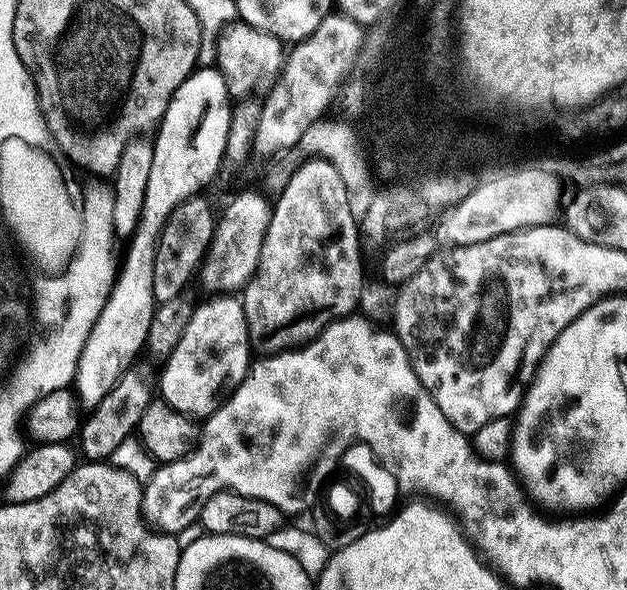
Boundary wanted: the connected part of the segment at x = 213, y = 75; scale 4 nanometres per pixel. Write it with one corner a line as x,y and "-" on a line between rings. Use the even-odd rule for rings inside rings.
201,66
175,90
164,116
156,125
153,140
151,174
147,178
147,194
143,194
143,210
133,235
128,237
125,261
119,264
113,289
77,359
75,396
80,407
92,410
117,385
117,379
134,367
136,358
147,344
147,330
155,311
153,299
153,267
155,250
167,218
184,200
198,195
217,176
226,159
231,97
225,79
213,66

